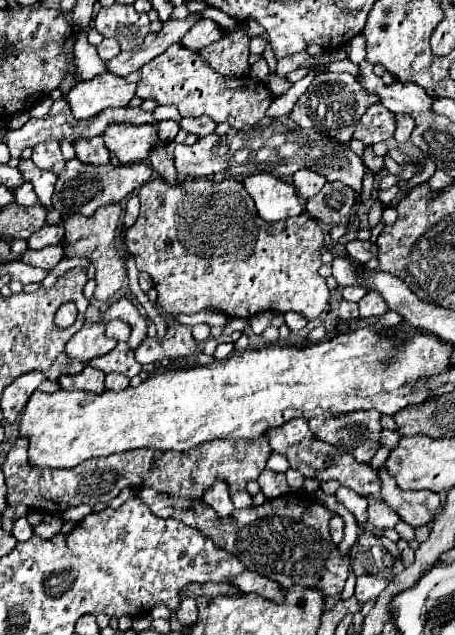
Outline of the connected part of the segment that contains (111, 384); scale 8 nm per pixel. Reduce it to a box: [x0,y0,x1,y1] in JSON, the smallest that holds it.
[106,374,128,392]

